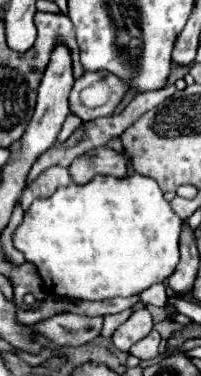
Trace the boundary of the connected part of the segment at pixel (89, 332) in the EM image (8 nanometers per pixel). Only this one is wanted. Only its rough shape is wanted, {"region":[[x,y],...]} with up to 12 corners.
{"region":[[65,312],[33,324],[57,346],[83,346],[103,318]]}

